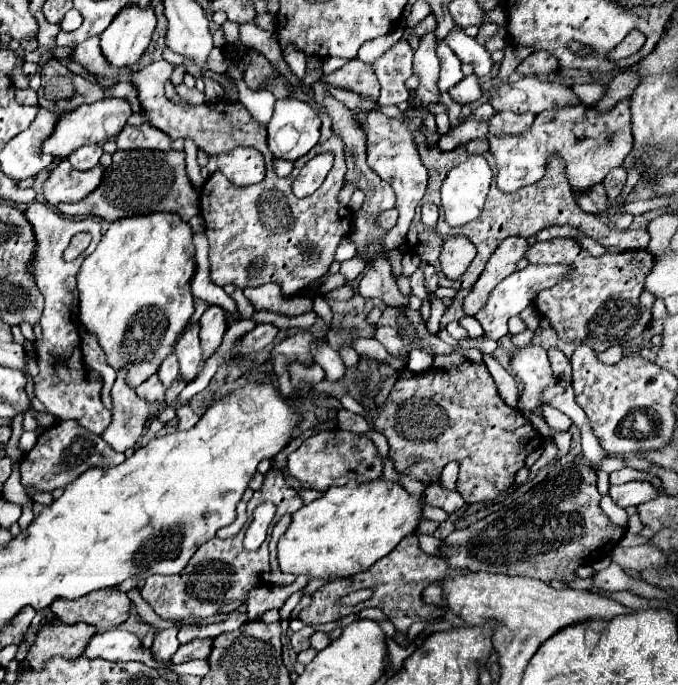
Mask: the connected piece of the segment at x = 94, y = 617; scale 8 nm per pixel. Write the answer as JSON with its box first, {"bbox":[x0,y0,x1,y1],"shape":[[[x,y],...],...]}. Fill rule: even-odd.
{"bbox":[51,586,129,632],"shape":[[[117,586],[103,588],[85,596],[79,596],[75,600],[67,598],[55,598],[51,604],[51,610],[57,618],[61,618],[67,624],[73,622],[87,622],[97,628],[97,632],[121,624],[129,616],[129,598],[125,592],[121,592]]]}

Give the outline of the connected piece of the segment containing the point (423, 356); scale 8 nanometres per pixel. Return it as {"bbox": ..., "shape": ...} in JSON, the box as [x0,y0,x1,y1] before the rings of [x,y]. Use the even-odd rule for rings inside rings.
{"bbox":[409,350,433,373],"shape":[[[411,350],[409,352],[409,370],[420,373],[432,367],[433,356],[421,350]]]}

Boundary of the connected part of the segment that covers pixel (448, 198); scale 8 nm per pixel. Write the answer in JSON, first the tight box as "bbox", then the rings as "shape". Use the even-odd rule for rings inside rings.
{"bbox":[441,154,493,226],"shape":[[[469,154],[467,161],[457,164],[455,168],[449,170],[449,174],[445,176],[443,184],[441,184],[441,204],[443,204],[443,214],[445,214],[445,222],[449,226],[463,226],[471,220],[475,220],[481,212],[483,212],[483,202],[491,184],[491,176],[493,172],[487,164],[485,154]]]}

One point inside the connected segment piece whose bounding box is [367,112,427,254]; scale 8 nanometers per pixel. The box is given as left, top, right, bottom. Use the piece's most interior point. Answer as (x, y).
(391, 152)

